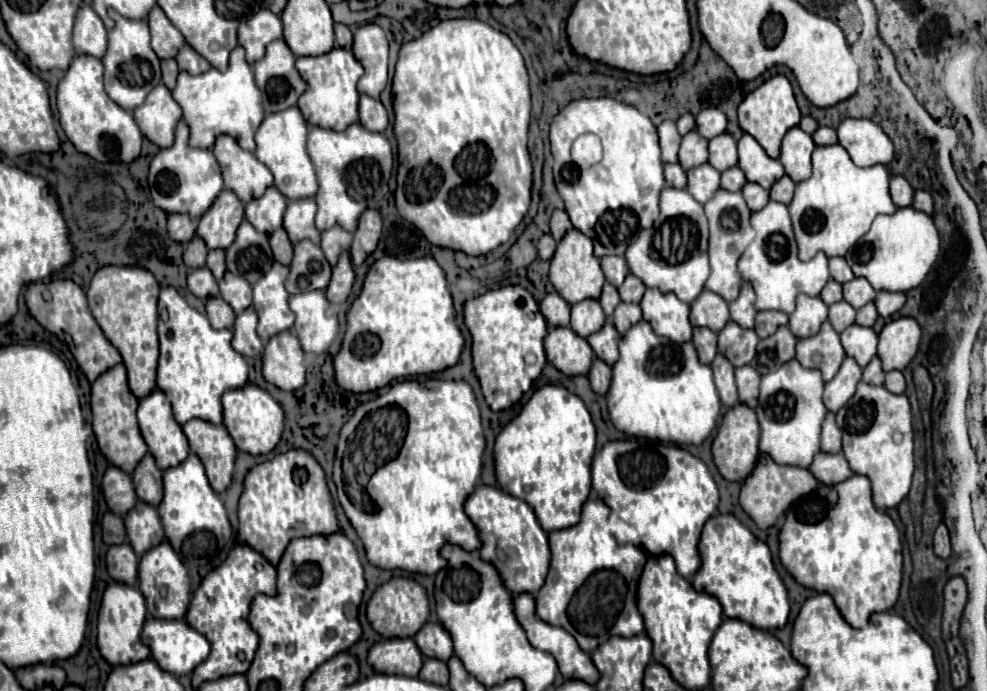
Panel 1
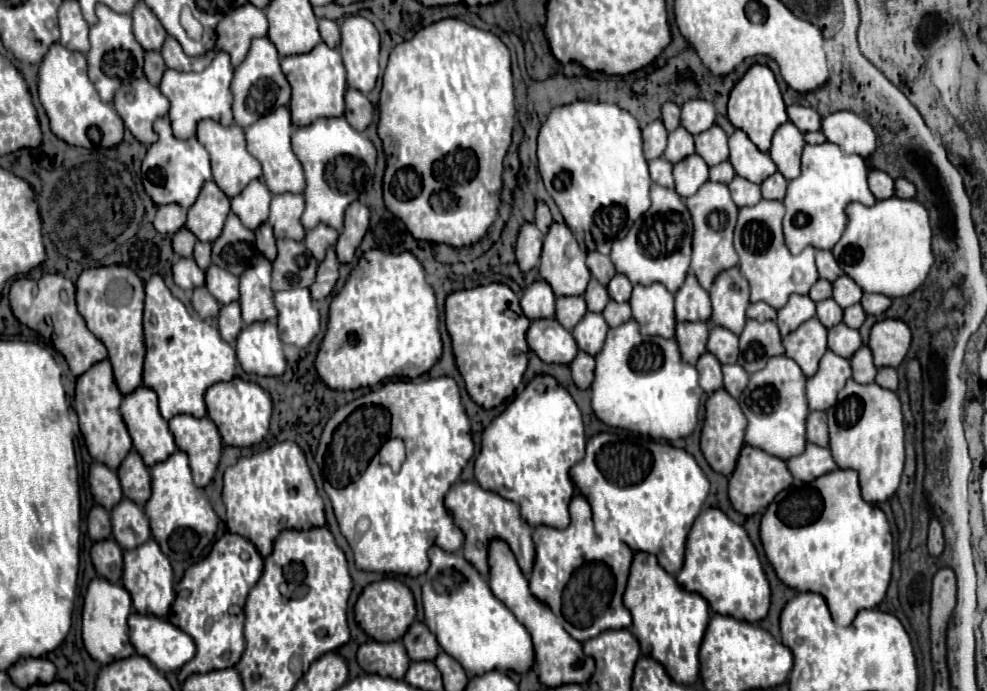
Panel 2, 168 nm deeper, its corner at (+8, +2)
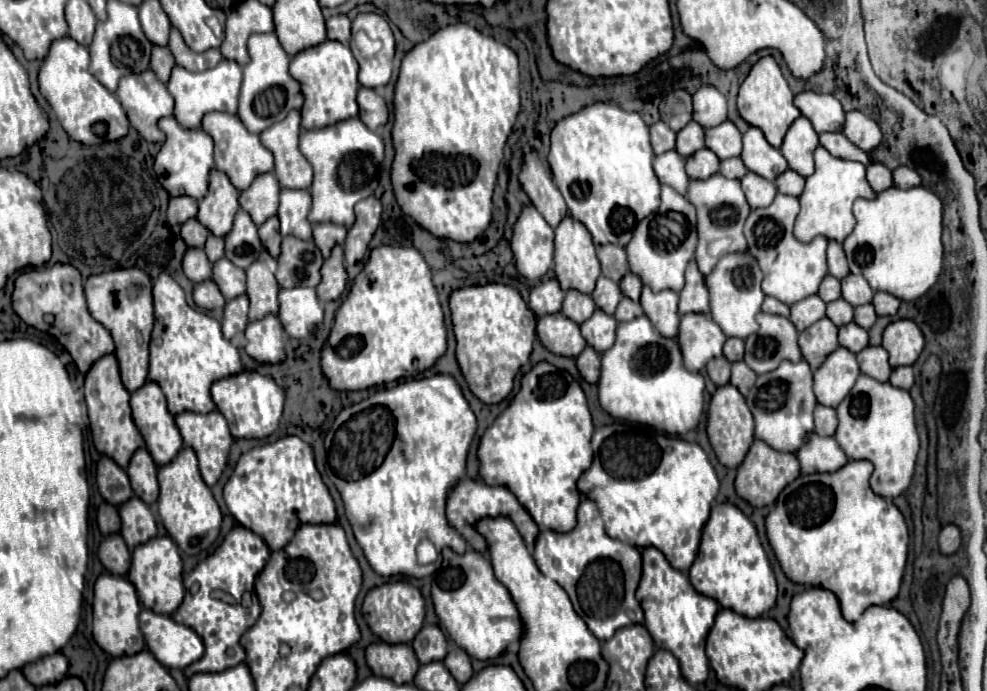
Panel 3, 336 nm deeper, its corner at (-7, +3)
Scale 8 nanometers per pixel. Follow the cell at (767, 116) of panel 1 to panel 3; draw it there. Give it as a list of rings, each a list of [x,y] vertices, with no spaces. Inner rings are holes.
[[[765,56],[761,58],[751,72],[747,74],[745,82],[739,88],[739,98],[737,98],[737,108],[739,114],[743,116],[743,120],[747,120],[751,126],[757,126],[763,130],[763,134],[767,136],[767,142],[775,148],[781,146],[783,136],[787,132],[787,128],[801,116],[801,112],[795,108],[793,104],[793,92],[787,86],[779,64],[775,62],[773,56]]]

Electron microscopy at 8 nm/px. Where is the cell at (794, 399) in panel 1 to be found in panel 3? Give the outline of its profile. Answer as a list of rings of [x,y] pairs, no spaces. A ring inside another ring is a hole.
[[[801,360],[799,364],[783,362],[775,372],[757,376],[755,386],[747,394],[747,406],[751,408],[755,420],[755,438],[779,452],[797,452],[805,442],[807,432],[813,430],[815,404],[813,372],[807,360]]]

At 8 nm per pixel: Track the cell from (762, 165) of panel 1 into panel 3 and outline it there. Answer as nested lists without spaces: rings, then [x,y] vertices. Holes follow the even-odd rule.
[[[749,126],[749,130],[743,134],[741,160],[751,172],[755,172],[755,174],[759,174],[771,182],[781,172],[787,170],[787,160],[783,158],[783,154],[777,148],[773,148],[765,140],[763,132],[755,126]]]

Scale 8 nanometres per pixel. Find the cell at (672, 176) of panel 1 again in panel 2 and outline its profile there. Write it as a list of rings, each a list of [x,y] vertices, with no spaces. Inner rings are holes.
[[[658,157],[656,161],[650,161],[650,177],[654,183],[664,185],[664,187],[674,187],[674,177],[672,177],[672,163],[664,157]]]

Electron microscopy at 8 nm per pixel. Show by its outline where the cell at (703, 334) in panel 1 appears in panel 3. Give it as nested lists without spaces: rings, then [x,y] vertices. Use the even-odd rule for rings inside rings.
[[[691,312],[679,320],[677,342],[683,354],[683,366],[689,372],[699,372],[711,358],[719,358],[725,340],[723,330],[707,314]]]

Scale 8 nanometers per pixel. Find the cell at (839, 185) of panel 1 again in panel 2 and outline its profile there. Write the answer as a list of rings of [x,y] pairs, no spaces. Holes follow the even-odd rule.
[[[806,145],[802,153],[802,175],[788,183],[784,197],[784,237],[786,247],[792,255],[798,255],[804,247],[812,245],[816,249],[832,249],[848,223],[848,205],[862,203],[866,207],[876,203],[876,197],[868,189],[870,167],[864,157],[848,155],[838,145]]]

